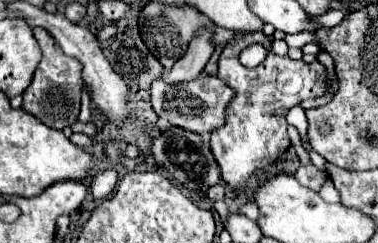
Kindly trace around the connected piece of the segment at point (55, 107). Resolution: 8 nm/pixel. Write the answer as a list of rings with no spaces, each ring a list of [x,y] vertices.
[[[34,27],[34,37],[38,39],[40,47],[42,47],[42,61],[36,67],[36,73],[32,77],[30,87],[24,91],[24,103],[22,109],[32,113],[34,117],[38,117],[44,125],[62,131],[64,127],[70,127],[78,121],[78,113],[80,113],[80,95],[82,95],[82,63],[78,63],[76,59],[64,55],[64,51],[60,49],[60,45],[54,41],[54,37],[42,29],[42,27]]]

